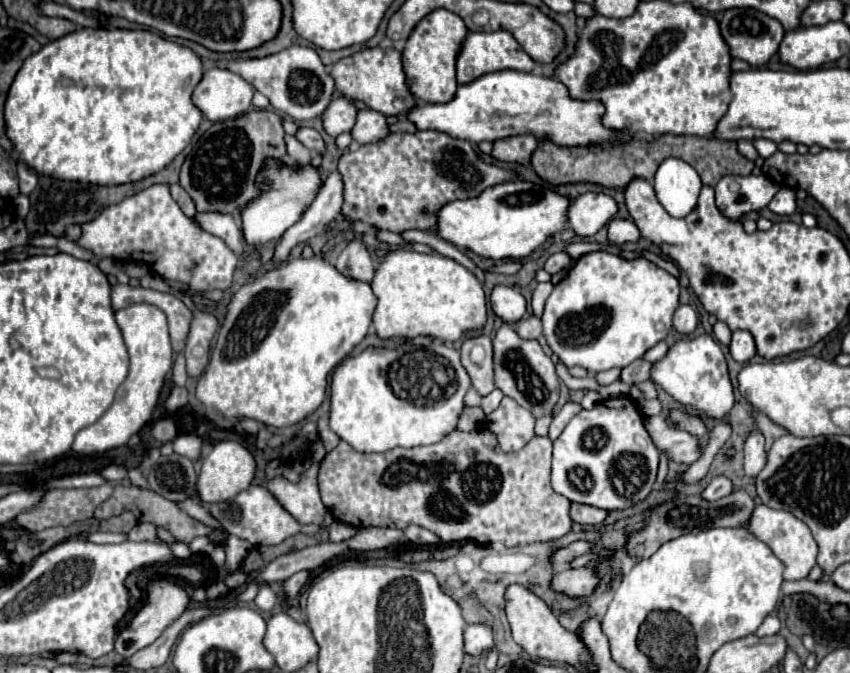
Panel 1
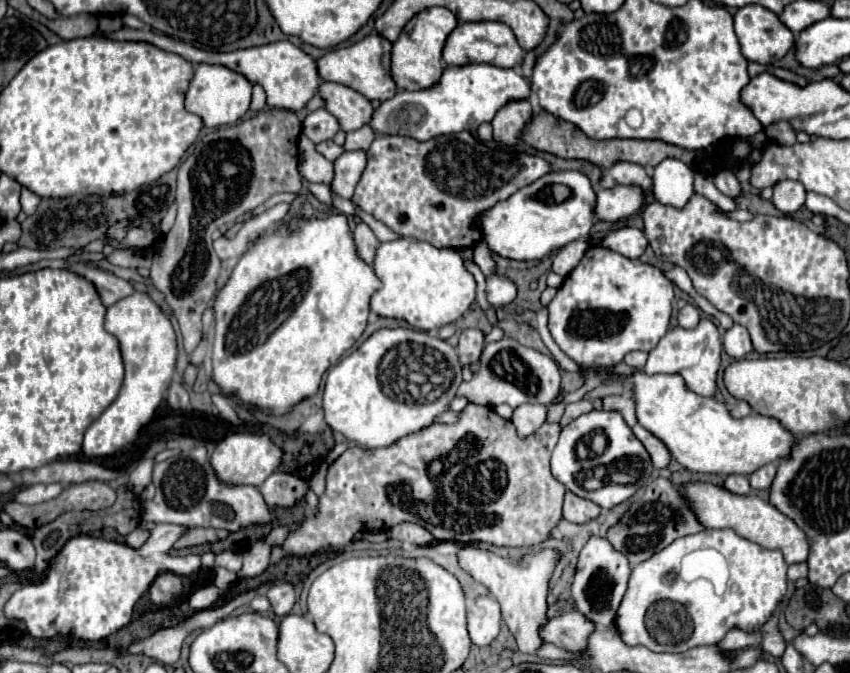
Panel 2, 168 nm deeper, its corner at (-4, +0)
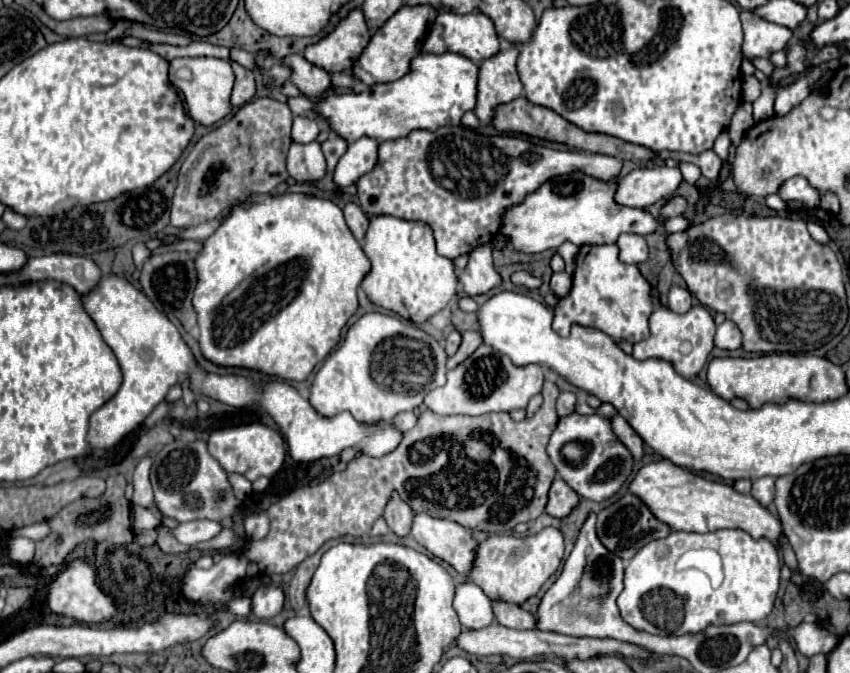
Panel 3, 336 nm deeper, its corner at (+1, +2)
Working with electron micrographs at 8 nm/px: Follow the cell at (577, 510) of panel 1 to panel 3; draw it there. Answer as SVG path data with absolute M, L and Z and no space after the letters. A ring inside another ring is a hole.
M560 478L552 482L552 488L548 492L548 504L546 504L546 514L554 518L564 518L570 514L570 510L578 504L580 496Z

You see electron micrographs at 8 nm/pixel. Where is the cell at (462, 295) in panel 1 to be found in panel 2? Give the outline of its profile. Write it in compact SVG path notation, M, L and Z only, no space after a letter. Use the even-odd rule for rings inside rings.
M409 238L383 242L377 248L373 270L377 278L381 280L381 288L371 296L371 310L383 318L405 320L415 330L429 332L445 324L451 324L459 320L469 310L469 306L475 302L475 290L477 290L475 278L465 268L461 256L453 248L435 248L429 242L419 242L419 240L409 240Z

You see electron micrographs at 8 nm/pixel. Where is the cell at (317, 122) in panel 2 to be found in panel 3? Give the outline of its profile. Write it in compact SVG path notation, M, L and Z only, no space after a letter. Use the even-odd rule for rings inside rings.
M294 116L294 122L292 122L292 140L294 142L300 142L300 144L314 142L318 132L320 132L320 128L314 120L310 120L306 116Z

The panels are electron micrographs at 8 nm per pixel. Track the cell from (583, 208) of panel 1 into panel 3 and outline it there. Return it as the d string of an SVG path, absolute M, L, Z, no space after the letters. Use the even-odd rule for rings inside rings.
M654 166L630 172L618 182L616 202L632 208L646 208L658 200L672 198L682 182L678 168Z

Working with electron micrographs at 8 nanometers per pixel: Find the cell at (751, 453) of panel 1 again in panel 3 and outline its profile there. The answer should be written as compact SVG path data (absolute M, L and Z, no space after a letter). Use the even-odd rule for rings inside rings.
M770 476L760 478L752 484L752 496L762 504L768 506L774 500L774 480Z

